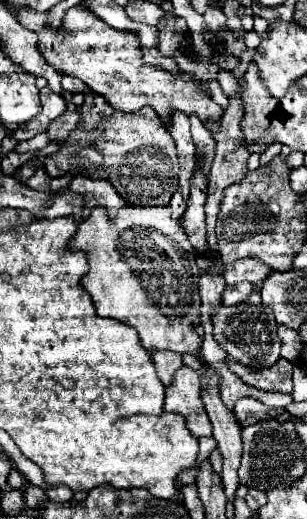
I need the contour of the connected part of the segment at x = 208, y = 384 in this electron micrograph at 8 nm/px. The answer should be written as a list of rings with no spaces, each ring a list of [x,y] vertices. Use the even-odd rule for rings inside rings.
[[[205,372],[201,378],[201,392],[205,410],[209,414],[209,420],[213,424],[213,438],[217,440],[217,450],[223,456],[223,486],[227,500],[235,500],[235,490],[239,486],[237,468],[241,460],[241,428],[235,424],[235,416],[231,410],[227,410],[219,398],[219,378],[213,372]]]

